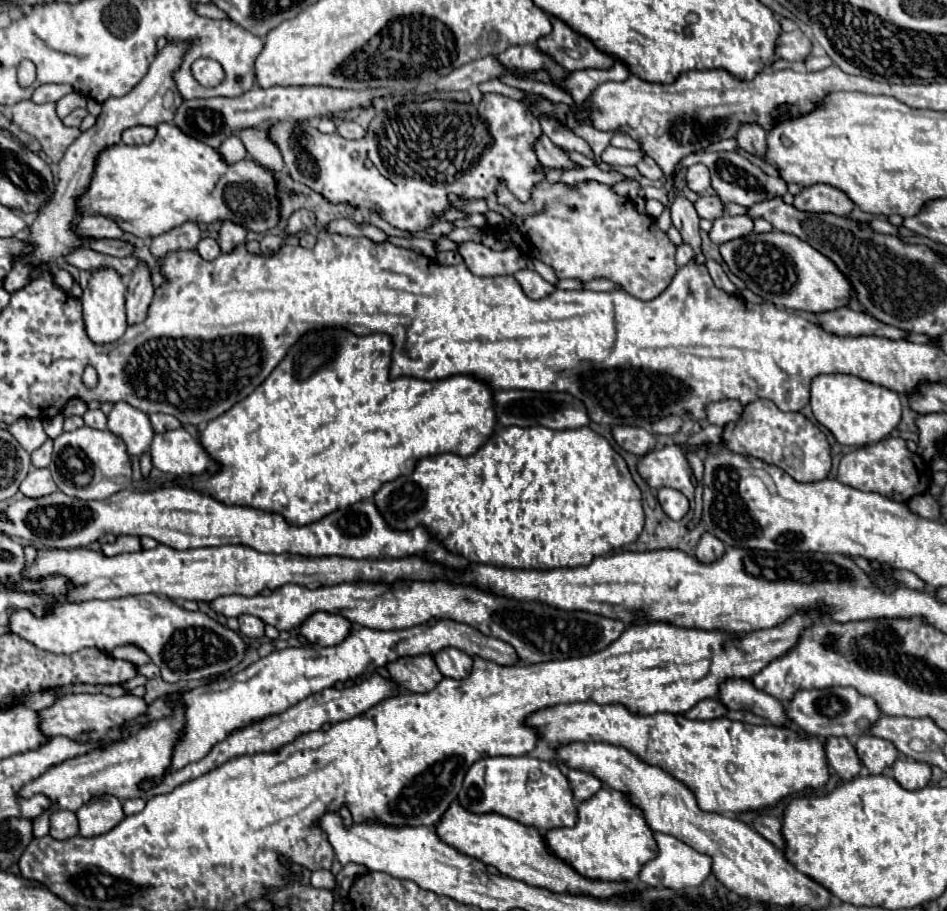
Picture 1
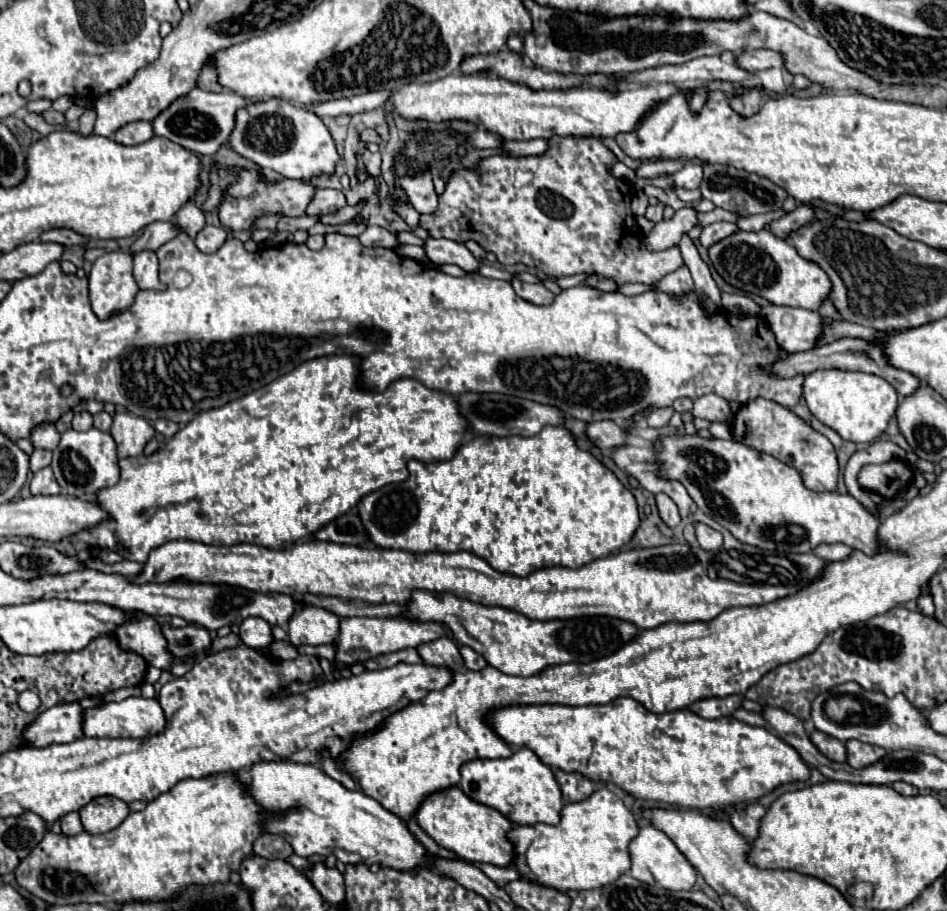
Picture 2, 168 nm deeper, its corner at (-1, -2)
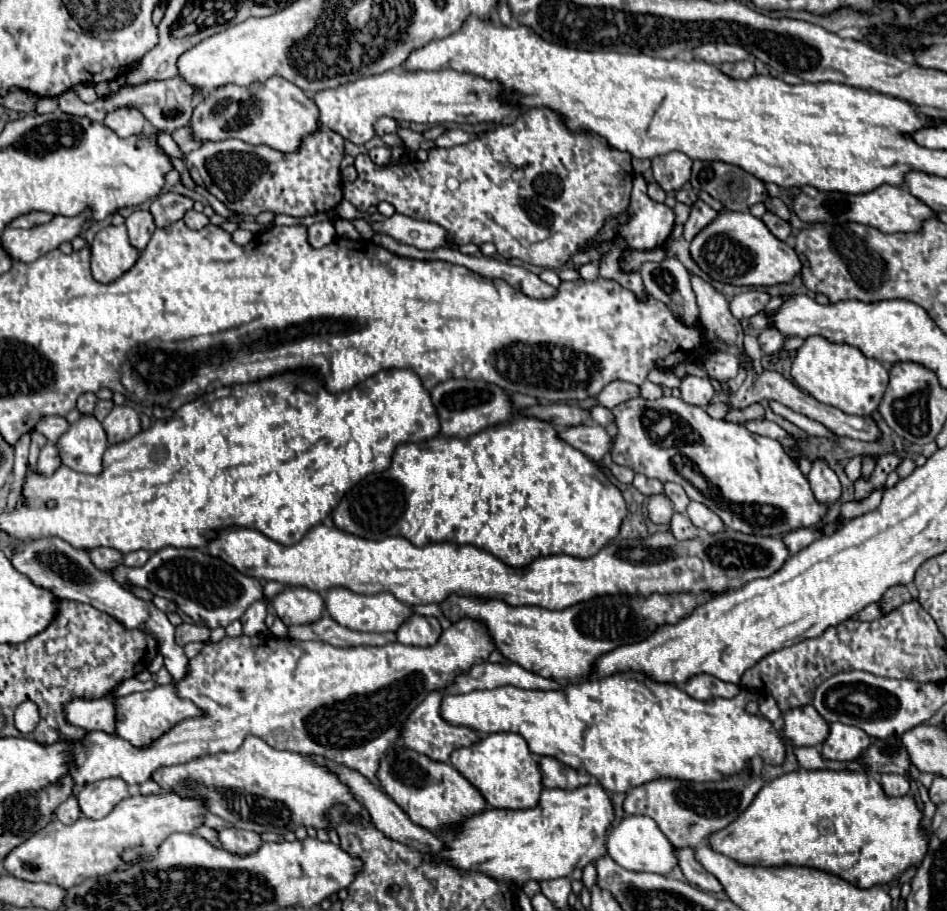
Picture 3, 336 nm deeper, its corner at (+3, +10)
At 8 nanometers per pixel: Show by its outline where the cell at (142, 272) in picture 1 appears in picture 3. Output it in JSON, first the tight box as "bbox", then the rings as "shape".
{"bbox":[127,209,155,251],"shape":[[[135,209],[127,221],[127,231],[129,231],[129,241],[133,247],[137,247],[139,251],[147,247],[153,231],[155,231],[155,221],[153,221],[153,215],[145,209]]]}

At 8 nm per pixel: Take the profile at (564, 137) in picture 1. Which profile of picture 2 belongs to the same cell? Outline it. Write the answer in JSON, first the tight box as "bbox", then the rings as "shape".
{"bbox":[611,161,636,181],"shape":[[[620,161],[616,162],[612,166],[611,173],[616,178],[626,178],[630,181],[636,178],[635,171],[628,168],[625,164],[621,163]]]}

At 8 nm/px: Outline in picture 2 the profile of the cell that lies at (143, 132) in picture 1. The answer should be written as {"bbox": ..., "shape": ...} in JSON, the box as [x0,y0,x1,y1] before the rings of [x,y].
{"bbox":[115,121,153,145],"shape":[[[135,121],[135,123],[129,123],[125,127],[121,127],[117,133],[115,133],[115,141],[121,143],[121,145],[139,145],[139,143],[145,143],[153,137],[153,125],[147,123],[147,121]]]}

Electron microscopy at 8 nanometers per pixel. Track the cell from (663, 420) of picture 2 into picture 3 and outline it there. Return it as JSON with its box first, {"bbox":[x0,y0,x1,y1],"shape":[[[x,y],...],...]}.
{"bbox":[639,381,663,399],"shape":[[[643,381],[641,385],[639,385],[639,393],[641,393],[641,397],[645,397],[645,399],[659,399],[663,393],[661,393],[661,389],[659,389],[659,385],[655,385],[655,383],[651,383],[651,381]]]}

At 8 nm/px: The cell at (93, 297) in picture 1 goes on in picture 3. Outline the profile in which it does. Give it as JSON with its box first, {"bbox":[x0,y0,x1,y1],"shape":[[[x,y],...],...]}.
{"bbox":[91,225,139,283],"shape":[[[107,225],[91,243],[91,271],[99,283],[111,283],[129,271],[139,251],[129,243],[125,225]]]}

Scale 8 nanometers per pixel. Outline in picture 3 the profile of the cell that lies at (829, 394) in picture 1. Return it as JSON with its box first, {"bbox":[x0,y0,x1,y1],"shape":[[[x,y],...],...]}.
{"bbox":[791,335,889,415],"shape":[[[821,335],[803,341],[791,361],[791,377],[795,385],[817,401],[837,407],[849,415],[871,415],[889,385],[889,371],[877,359],[865,357],[861,349],[847,343],[833,343]]]}

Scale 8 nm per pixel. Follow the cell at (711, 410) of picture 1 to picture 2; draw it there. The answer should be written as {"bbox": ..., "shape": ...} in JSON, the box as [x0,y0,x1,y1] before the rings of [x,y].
{"bbox":[693,395,733,423],"shape":[[[703,395],[699,397],[695,403],[693,403],[693,415],[695,417],[701,417],[701,419],[707,419],[711,423],[727,423],[725,417],[731,417],[733,411],[729,407],[729,403],[719,397],[719,395]]]}

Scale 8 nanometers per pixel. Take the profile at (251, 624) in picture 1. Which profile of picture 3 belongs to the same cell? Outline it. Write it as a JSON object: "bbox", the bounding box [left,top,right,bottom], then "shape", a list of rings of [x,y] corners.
{"bbox":[241,601,267,635],"shape":[[[255,601],[249,605],[249,609],[243,613],[241,623],[243,623],[243,633],[245,635],[259,635],[267,633],[265,627],[265,615],[267,615],[267,605],[263,601]]]}

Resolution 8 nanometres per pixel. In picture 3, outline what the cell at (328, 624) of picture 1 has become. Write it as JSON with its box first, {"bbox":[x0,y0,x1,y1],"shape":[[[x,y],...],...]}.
{"bbox":[271,585,325,625],"shape":[[[287,585],[281,593],[277,593],[271,599],[271,605],[277,617],[285,625],[313,623],[325,611],[323,597],[317,591],[311,591],[307,587],[295,587],[295,585]]]}

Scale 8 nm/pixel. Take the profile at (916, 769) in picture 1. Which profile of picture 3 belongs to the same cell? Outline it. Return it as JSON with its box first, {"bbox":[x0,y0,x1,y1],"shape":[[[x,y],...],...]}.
{"bbox":[879,773,909,797],"shape":[[[883,773],[879,785],[887,797],[903,797],[909,793],[909,781],[897,773]]]}

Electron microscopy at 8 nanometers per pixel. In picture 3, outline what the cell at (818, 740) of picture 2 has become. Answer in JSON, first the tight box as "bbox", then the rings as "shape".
{"bbox":[783,705,829,747],"shape":[[[803,705],[783,713],[783,733],[793,747],[819,747],[829,735],[829,723],[813,705]]]}

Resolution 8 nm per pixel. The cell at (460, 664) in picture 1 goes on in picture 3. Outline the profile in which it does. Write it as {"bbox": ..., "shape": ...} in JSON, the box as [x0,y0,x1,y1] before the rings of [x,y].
{"bbox":[395,611,441,645],"shape":[[[415,611],[395,631],[397,641],[403,645],[433,645],[441,635],[441,625],[435,617],[425,617]]]}

